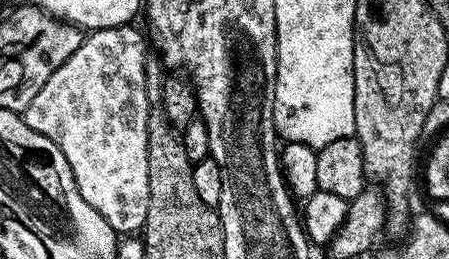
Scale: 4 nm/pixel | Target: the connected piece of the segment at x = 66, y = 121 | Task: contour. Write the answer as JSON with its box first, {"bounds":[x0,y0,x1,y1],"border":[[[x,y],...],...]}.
{"bounds":[22,26,153,234],"border":[[[120,26],[117,28],[101,28],[92,31],[90,35],[83,41],[83,45],[76,50],[69,59],[64,62],[55,74],[49,78],[49,82],[45,82],[37,90],[37,100],[29,102],[27,109],[22,112],[23,120],[30,128],[37,130],[37,134],[45,134],[45,138],[49,138],[59,149],[61,154],[65,154],[65,162],[69,162],[69,170],[73,170],[73,178],[77,182],[77,190],[81,190],[81,198],[85,198],[85,202],[89,202],[89,206],[93,206],[93,210],[97,210],[97,214],[101,214],[109,222],[109,226],[113,226],[113,230],[117,234],[135,234],[142,229],[147,211],[149,210],[149,158],[147,157],[147,123],[149,122],[149,114],[153,105],[147,97],[147,66],[149,57],[143,53],[143,40],[145,44],[145,36],[135,29],[135,26]]]}

